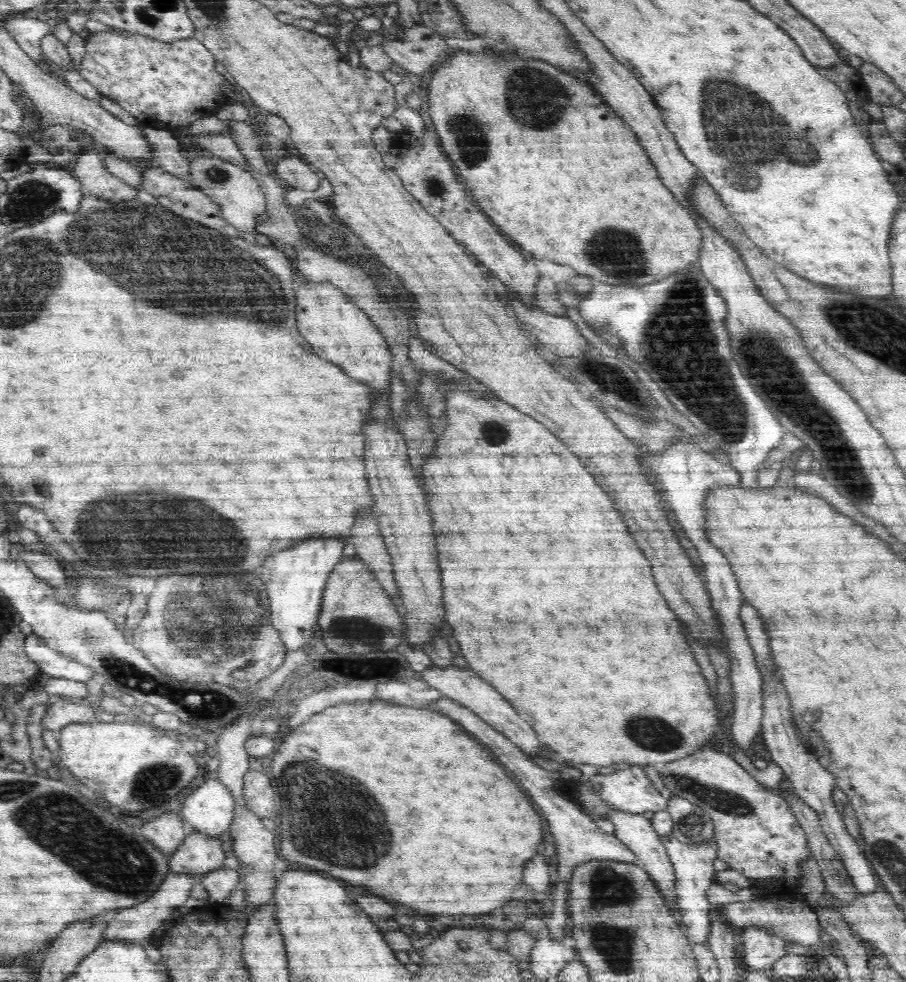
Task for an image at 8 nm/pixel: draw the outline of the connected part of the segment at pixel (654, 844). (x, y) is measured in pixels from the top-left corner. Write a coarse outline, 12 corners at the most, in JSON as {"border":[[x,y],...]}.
{"border":[[616,814],[616,838],[672,897],[674,870],[650,820]]}

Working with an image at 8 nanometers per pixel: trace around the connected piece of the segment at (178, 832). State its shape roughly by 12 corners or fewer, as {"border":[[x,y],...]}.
{"border":[[176,811],[142,826],[152,848],[172,856],[193,834]]}

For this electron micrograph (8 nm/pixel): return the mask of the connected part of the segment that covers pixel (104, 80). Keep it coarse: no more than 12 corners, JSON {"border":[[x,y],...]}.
{"border":[[91,32],[78,71],[178,134],[230,85],[196,37]]}

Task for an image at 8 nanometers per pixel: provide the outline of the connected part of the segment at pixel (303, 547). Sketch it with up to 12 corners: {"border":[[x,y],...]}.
{"border":[[344,536],[306,538],[258,570],[287,648],[309,642]]}

